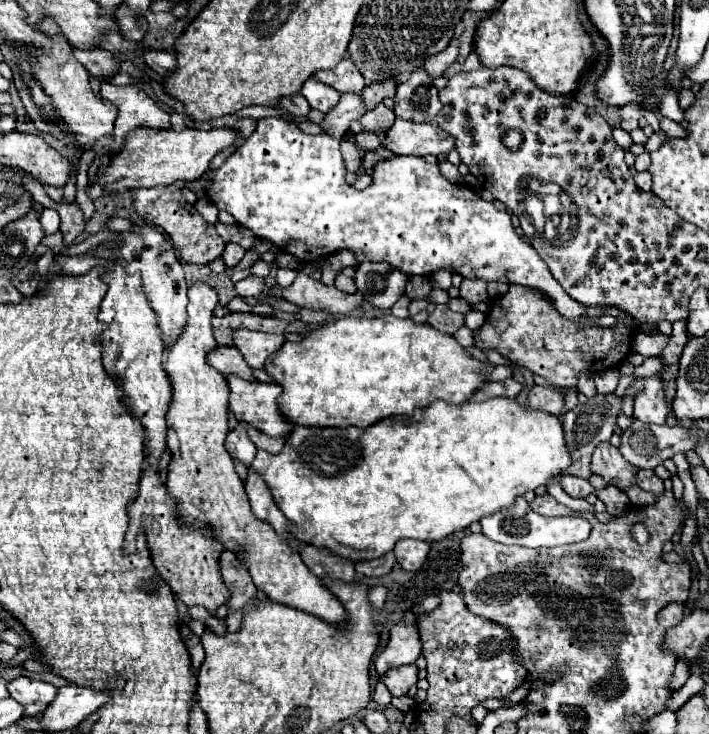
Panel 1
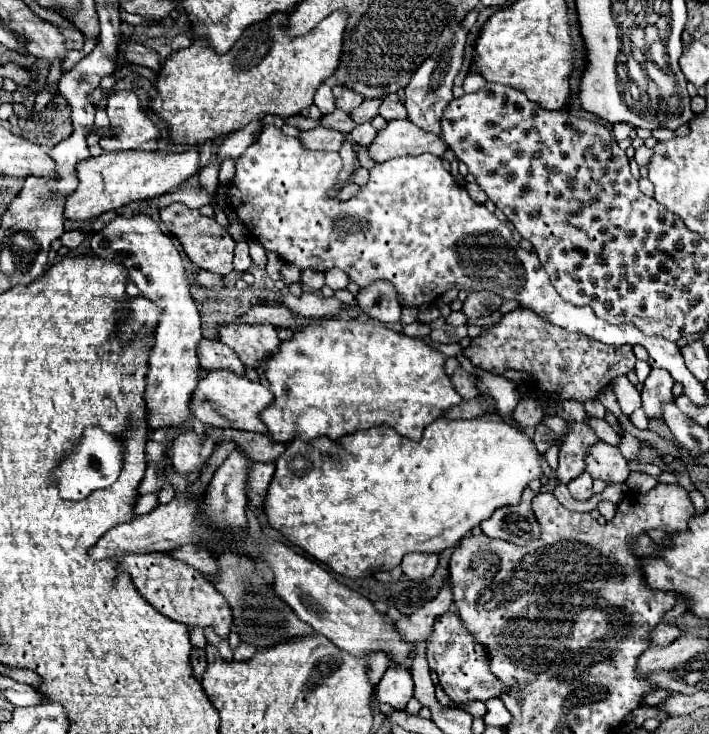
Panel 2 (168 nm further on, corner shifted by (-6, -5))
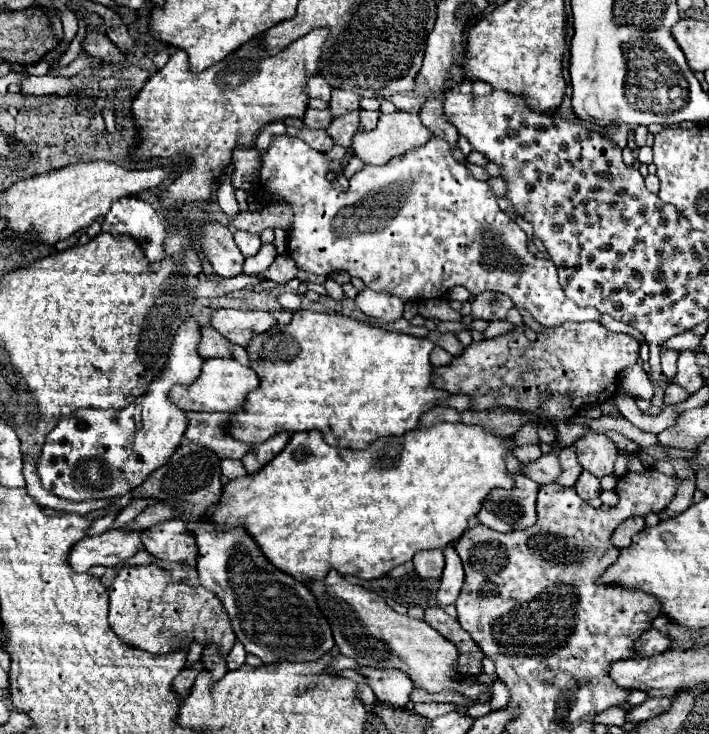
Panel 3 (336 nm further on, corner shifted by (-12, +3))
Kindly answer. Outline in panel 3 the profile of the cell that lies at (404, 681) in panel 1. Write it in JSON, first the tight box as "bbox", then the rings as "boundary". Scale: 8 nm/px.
{"bbox":[358,667,414,707],"boundary":[[[358,667],[358,673],[368,679],[368,685],[378,701],[392,703],[394,707],[406,707],[408,695],[414,689],[408,675],[400,671],[380,671],[372,667]]]}

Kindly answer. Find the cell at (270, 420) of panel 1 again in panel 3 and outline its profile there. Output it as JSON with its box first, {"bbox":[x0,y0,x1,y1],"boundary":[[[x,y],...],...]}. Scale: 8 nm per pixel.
{"bbox":[168,357,258,413],"boundary":[[[212,357],[202,363],[200,375],[192,385],[176,385],[168,393],[168,397],[180,407],[182,411],[226,411],[232,413],[236,409],[242,409],[246,393],[258,387],[258,375],[250,367],[240,365],[234,359],[222,359]]]}

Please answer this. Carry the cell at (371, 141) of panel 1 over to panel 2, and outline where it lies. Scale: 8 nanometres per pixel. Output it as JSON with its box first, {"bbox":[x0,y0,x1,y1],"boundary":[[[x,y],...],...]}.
{"bbox":[350,123,376,147],"boundary":[[[364,123],[364,125],[358,125],[352,133],[350,133],[350,137],[352,137],[352,141],[354,143],[358,143],[358,145],[362,145],[362,147],[368,147],[374,139],[376,139],[376,129],[370,125],[370,123]]]}

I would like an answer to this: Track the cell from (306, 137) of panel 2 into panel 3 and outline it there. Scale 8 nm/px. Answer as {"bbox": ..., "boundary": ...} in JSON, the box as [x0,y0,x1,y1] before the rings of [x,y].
{"bbox":[286,127,334,153],"boundary":[[[288,127],[286,129],[288,135],[292,137],[298,137],[302,141],[306,141],[312,149],[320,151],[320,153],[326,153],[328,149],[332,149],[334,141],[328,137],[328,133],[324,129],[308,129],[308,127],[302,127],[302,129],[294,129],[294,127]]]}

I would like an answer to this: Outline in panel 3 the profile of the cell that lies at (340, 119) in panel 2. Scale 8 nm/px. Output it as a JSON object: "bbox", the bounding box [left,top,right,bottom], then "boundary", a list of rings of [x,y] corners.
{"bbox":[304,109,332,129],"boundary":[[[306,109],[304,113],[304,127],[310,127],[310,129],[326,129],[332,121],[330,113],[328,111],[318,111],[318,109]]]}

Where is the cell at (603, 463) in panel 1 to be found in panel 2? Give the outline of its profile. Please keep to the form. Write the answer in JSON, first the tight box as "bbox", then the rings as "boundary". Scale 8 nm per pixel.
{"bbox":[586,441,630,483],"boundary":[[[604,441],[596,443],[586,455],[586,471],[592,475],[592,479],[602,479],[606,483],[622,483],[630,475],[628,461],[618,447]]]}

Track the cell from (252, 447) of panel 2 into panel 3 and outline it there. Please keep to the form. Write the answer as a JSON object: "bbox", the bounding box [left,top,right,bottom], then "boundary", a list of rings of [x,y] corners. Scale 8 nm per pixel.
{"bbox":[186,413,250,459],"boundary":[[[188,413],[188,427],[186,427],[186,437],[192,443],[200,443],[208,449],[212,449],[216,455],[232,457],[232,459],[242,459],[250,445],[240,443],[232,439],[224,425],[228,421],[230,413]]]}

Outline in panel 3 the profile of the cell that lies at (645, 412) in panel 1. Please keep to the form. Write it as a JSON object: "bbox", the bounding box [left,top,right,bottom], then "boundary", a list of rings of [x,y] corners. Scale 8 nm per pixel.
{"bbox":[660,349,680,379],"boundary":[[[666,349],[666,351],[662,351],[662,355],[660,355],[660,359],[662,359],[662,373],[664,373],[668,379],[674,379],[674,375],[676,375],[678,355],[680,355],[680,351],[672,351],[672,349]]]}

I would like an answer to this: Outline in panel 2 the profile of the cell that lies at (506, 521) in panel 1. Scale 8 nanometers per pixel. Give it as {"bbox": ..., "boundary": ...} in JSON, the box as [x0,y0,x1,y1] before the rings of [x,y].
{"bbox":[480,487,540,545],"boundary":[[[528,487],[522,493],[522,501],[518,505],[500,507],[492,513],[490,519],[482,521],[480,529],[484,535],[494,539],[504,539],[514,545],[526,545],[540,533],[538,521],[534,519],[534,511],[530,507],[534,493]]]}

